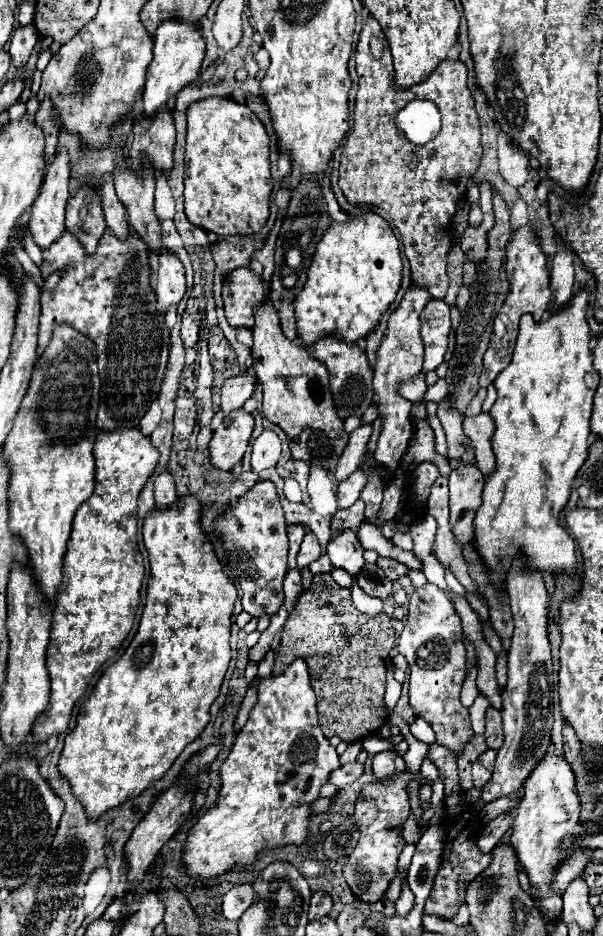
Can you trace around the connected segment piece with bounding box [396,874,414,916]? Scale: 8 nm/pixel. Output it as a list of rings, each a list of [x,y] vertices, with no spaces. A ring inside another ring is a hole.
[[[404,874],[402,876],[402,894],[396,900],[396,912],[400,916],[406,916],[412,910],[412,906],[414,906],[414,894],[412,894],[412,890],[408,886],[408,880],[406,880],[406,874]]]

